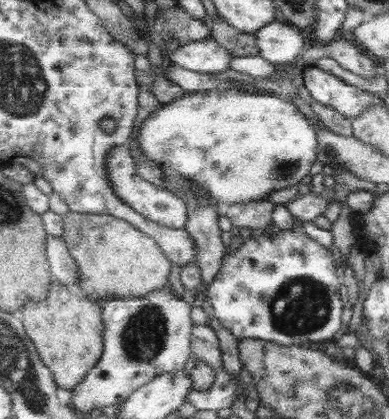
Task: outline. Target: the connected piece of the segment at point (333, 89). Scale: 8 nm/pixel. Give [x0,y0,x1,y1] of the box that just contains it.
[302,66,373,119]

